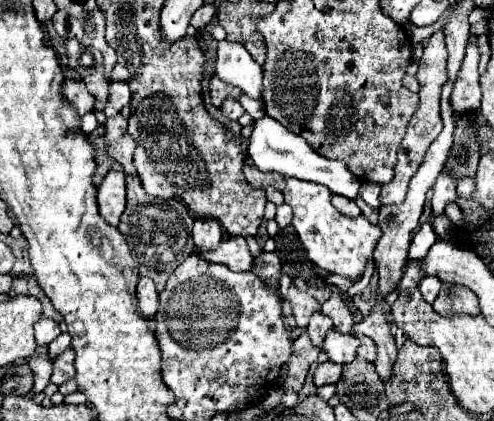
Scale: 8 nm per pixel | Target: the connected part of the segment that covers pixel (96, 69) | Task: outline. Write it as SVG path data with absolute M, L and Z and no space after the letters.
M66 41L66 53L68 53L68 67L82 77L88 91L96 99L94 111L102 111L106 107L108 87L110 87L104 75L102 53L92 47L84 47L78 41Z

